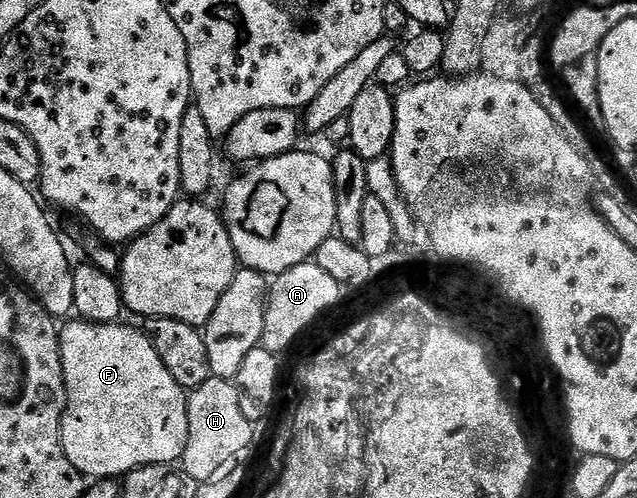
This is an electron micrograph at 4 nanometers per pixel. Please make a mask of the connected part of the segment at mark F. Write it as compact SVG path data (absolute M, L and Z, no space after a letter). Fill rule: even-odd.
M69 320L60 327L61 368L65 381L65 411L61 443L67 460L89 480L117 480L140 466L180 463L187 448L187 392L167 372L155 344L144 329L117 322Z

